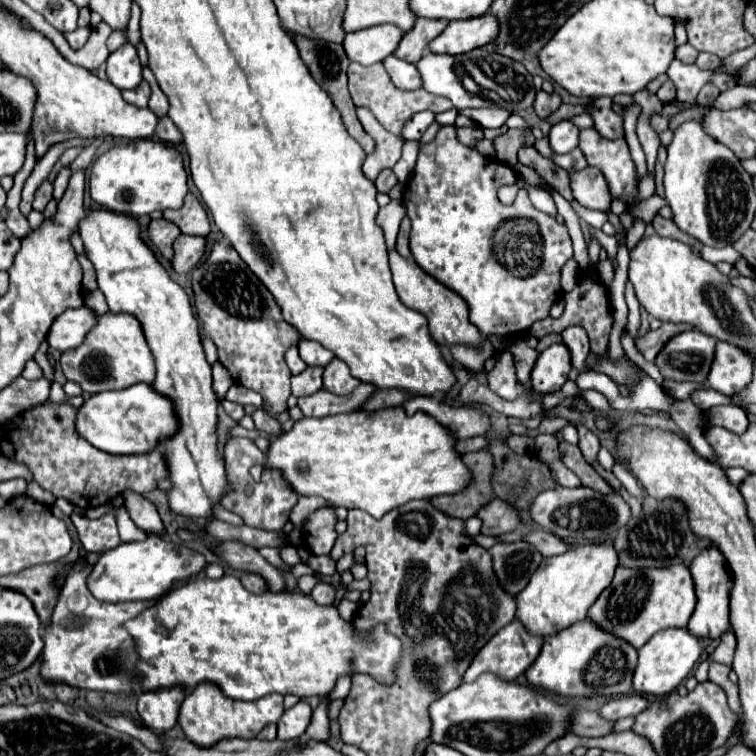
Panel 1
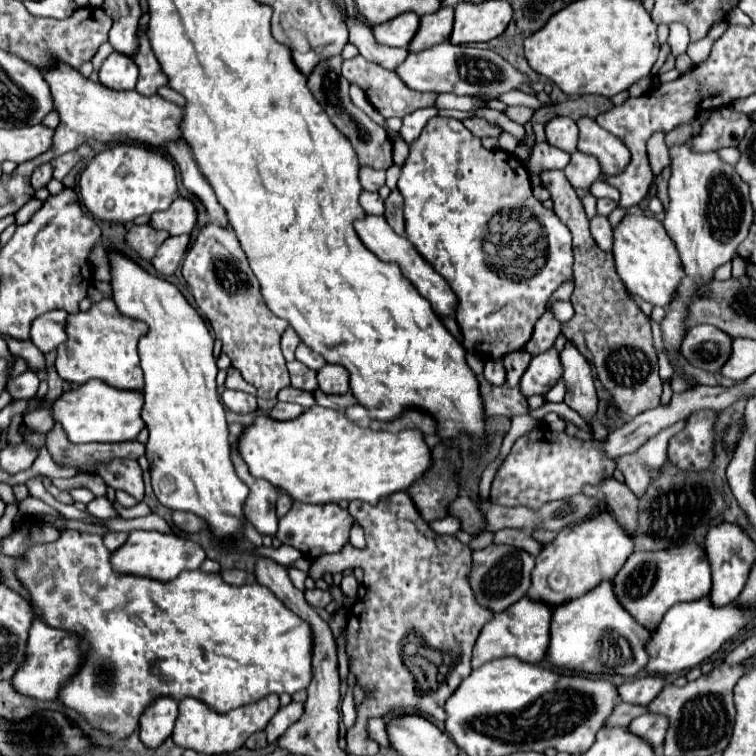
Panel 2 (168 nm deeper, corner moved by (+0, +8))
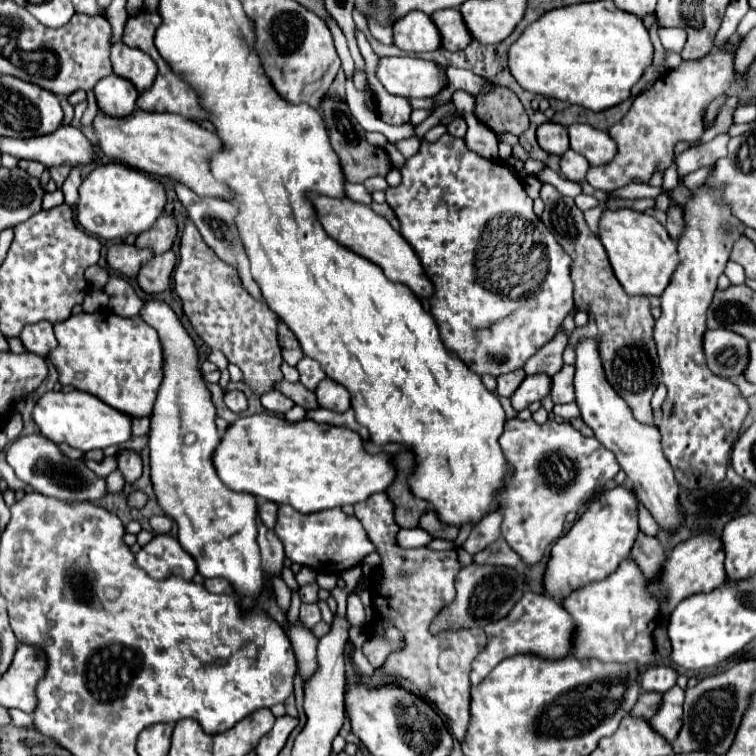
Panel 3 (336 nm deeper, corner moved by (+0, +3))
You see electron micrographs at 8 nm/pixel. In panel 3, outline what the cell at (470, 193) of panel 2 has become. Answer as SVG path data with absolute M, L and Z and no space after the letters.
M446 132L436 142L422 140L420 150L412 158L406 160L406 164L400 168L400 174L402 174L400 186L386 190L386 202L392 206L392 210L396 212L398 220L400 220L400 234L410 242L410 246L414 248L414 252L418 254L418 258L424 266L426 276L434 282L436 292L430 300L430 308L432 308L432 316L440 328L440 338L442 338L444 346L448 350L456 352L466 362L466 366L472 372L476 372L478 376L482 376L482 374L500 376L500 374L512 372L516 368L522 368L532 354L536 354L548 340L554 338L562 320L574 308L574 300L572 300L574 284L570 278L572 258L568 256L568 252L564 252L564 248L560 248L560 244L556 242L552 232L548 232L544 222L534 214L532 198L526 194L522 180L510 170L510 166L504 160L488 160L488 158L478 156L476 152L472 152L466 146L466 142L462 138L456 138Z

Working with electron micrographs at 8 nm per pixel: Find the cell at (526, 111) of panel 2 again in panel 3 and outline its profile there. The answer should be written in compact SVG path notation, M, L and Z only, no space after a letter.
M502 86L494 92L476 96L476 116L494 132L512 132L520 136L528 128L528 114L518 96Z

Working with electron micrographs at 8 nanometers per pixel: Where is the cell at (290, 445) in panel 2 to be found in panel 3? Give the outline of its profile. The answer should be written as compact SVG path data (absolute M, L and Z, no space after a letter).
M254 414L238 418L226 430L220 446L216 448L214 466L220 480L228 488L254 494L260 500L290 504L294 510L302 514L364 502L368 496L384 492L384 488L388 488L388 484L392 484L392 480L396 478L396 468L390 460L390 454L366 452L364 440L350 428L318 424L308 418L300 422L288 422L272 414Z

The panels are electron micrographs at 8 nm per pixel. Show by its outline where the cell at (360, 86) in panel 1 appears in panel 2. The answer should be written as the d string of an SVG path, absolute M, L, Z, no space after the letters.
M362 55L344 61L342 63L342 75L350 81L360 85L360 89L366 93L366 97L370 99L370 103L374 105L374 109L378 109L378 113L388 119L388 117L404 117L420 107L432 107L436 101L436 93L418 93L418 91L410 91L408 87L404 87L404 83L400 83L398 75L394 71L388 71L384 67L380 67L378 63L370 63L366 61Z

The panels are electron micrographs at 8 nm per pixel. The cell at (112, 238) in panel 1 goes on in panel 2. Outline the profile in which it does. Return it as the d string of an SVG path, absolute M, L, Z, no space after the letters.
M110 253L112 265L112 293L116 307L128 315L142 319L150 331L138 343L140 365L144 371L144 409L142 419L148 429L146 441L146 457L150 463L152 489L158 501L168 509L190 511L204 519L214 545L228 545L242 537L244 523L244 503L248 497L248 487L234 473L234 465L230 461L230 441L228 441L228 425L224 419L224 405L220 403L216 391L216 359L212 357L212 343L202 317L194 307L188 305L184 295L168 281L146 273L136 263L120 253Z

